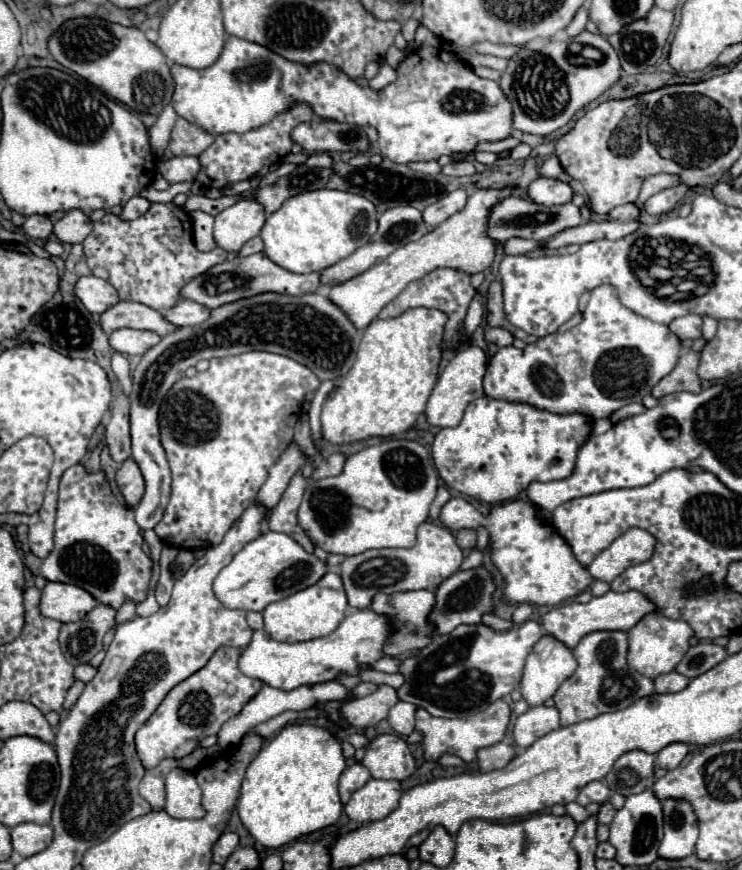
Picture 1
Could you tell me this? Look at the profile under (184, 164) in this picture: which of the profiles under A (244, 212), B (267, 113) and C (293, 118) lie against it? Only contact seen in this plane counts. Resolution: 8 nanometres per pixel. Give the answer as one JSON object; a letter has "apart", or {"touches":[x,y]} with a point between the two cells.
{"A":"apart","B":"apart","C":{"touches":[200,167]}}

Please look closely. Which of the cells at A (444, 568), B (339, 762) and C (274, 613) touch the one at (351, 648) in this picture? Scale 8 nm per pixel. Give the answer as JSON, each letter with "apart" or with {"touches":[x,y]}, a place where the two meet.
{"A":{"touches":[360,608]},"B":"apart","C":{"touches":[327,634]}}

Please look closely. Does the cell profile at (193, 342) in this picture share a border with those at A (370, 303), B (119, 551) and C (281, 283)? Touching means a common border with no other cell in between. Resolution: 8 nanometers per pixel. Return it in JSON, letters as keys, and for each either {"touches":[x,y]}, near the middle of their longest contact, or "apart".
{"A":{"touches":[344,312]},"B":{"touches":[135,520]},"C":{"touches":[263,292]}}

